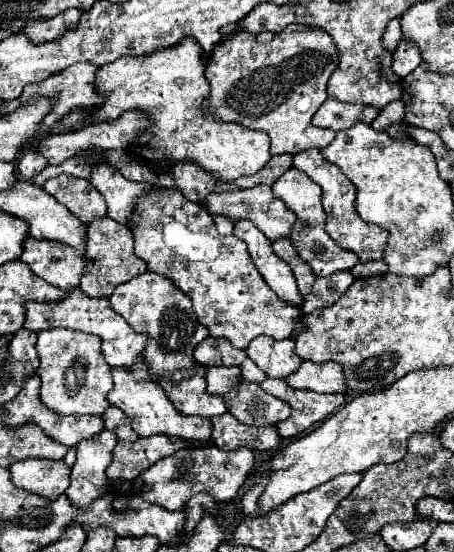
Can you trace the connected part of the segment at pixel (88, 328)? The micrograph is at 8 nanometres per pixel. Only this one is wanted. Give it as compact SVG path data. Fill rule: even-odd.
M79 287L71 289L69 299L63 299L61 303L29 303L25 329L39 333L43 329L53 329L53 327L65 327L65 329L101 337L103 357L113 367L121 367L121 365L131 367L133 363L137 363L137 359L143 355L145 343L147 343L147 335L135 333L131 329L131 325L109 307L109 299L89 299Z

